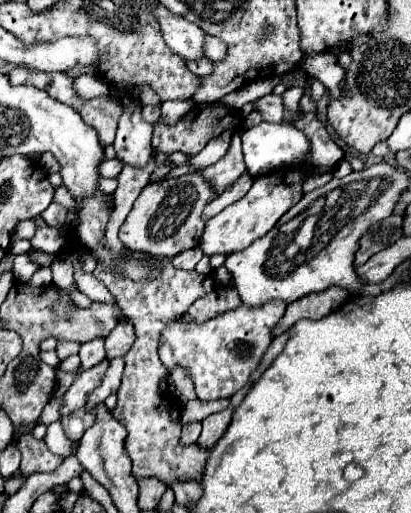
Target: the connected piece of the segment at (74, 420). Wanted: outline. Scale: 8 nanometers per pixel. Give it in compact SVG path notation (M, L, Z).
M84 408L70 414L70 416L64 416L62 418L62 428L64 428L64 434L70 438L70 440L78 440L84 430L88 428L88 420L94 418L94 412L86 412Z

